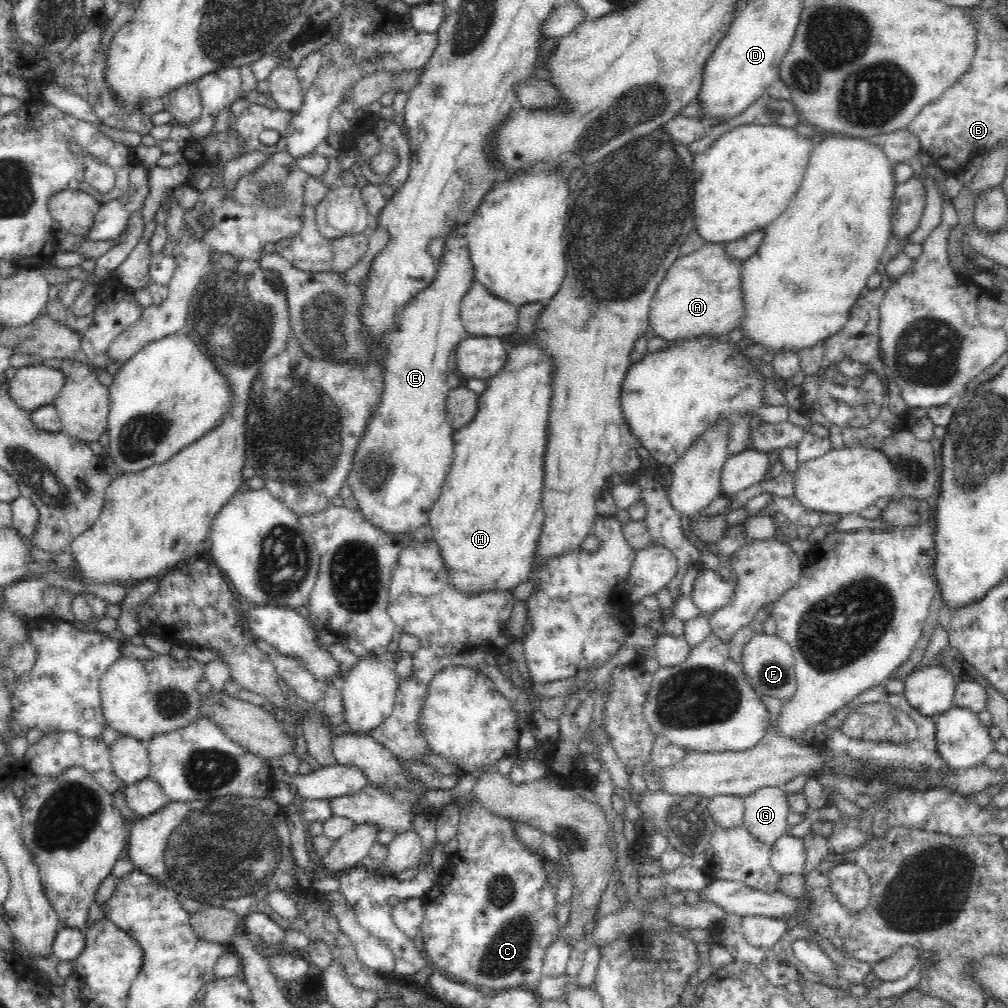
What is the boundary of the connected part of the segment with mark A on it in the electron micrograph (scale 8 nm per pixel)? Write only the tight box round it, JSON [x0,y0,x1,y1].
[649,242,745,342]

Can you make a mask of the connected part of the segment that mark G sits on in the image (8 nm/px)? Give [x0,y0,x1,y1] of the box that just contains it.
[743,786,790,848]

